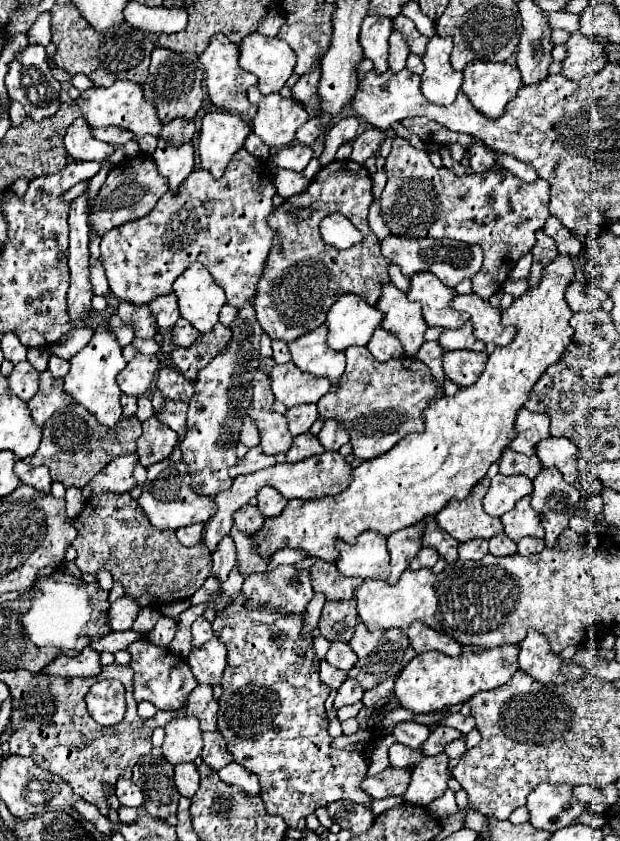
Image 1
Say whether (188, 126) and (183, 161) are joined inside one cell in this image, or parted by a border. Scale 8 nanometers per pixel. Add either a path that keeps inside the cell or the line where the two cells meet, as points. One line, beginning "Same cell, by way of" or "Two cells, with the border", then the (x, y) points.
Two cells, with the border (160, 138), (163, 139), (165, 143), (168, 143), (170, 146), (173, 147), (178, 147), (184, 145), (185, 143), (191, 142)

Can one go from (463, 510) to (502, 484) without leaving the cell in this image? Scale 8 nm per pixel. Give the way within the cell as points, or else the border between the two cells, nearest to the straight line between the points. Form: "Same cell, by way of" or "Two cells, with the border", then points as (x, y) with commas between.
Two cells, with the border (490, 480), (490, 487), (485, 497), (483, 497), (482, 504), (485, 508), (485, 511), (489, 515), (492, 515), (494, 518), (500, 518)

